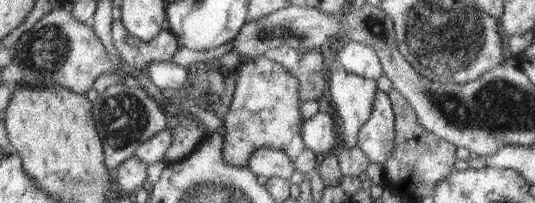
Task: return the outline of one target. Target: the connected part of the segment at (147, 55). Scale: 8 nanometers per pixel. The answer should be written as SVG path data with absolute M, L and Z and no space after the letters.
M119 21L112 25L112 38L121 62L138 71L147 69L151 63L172 61L180 48L169 29L161 30L149 41L143 41L133 37Z

